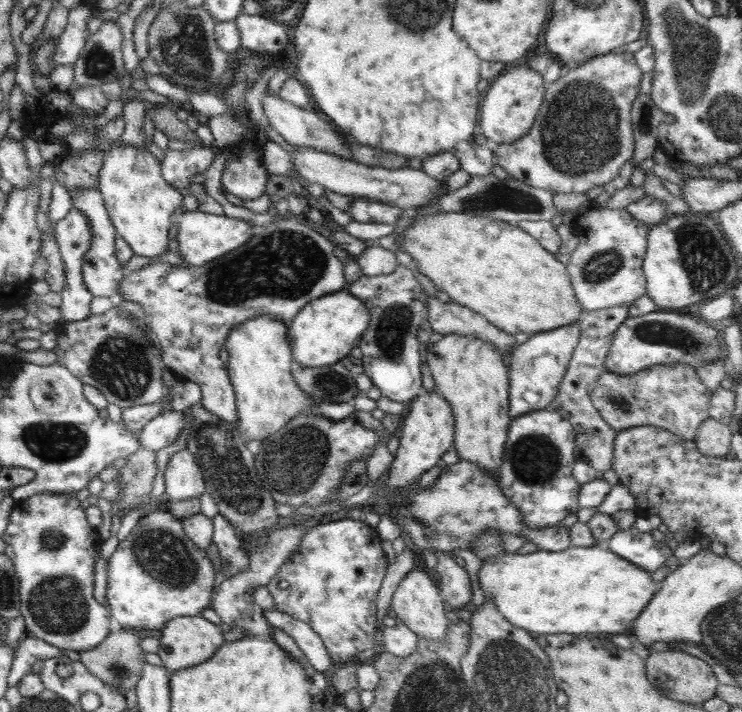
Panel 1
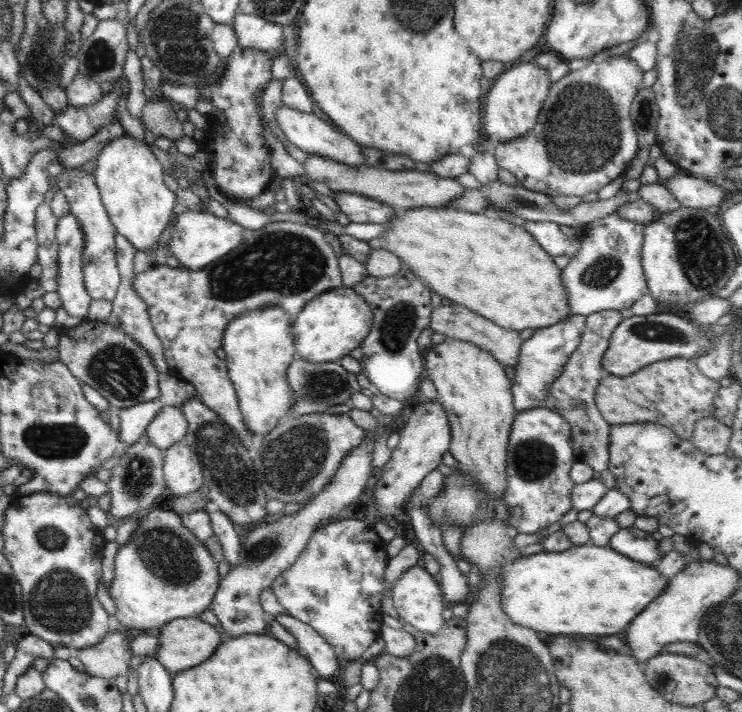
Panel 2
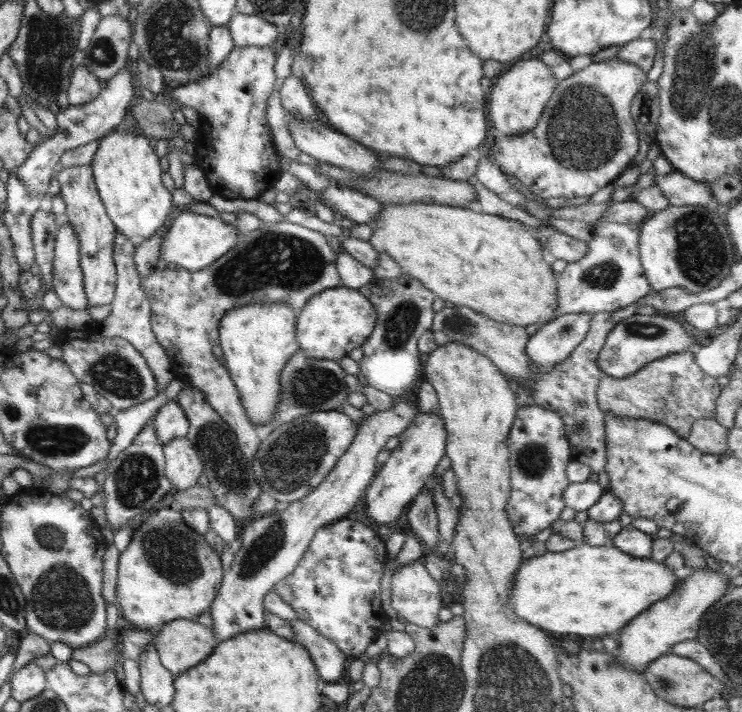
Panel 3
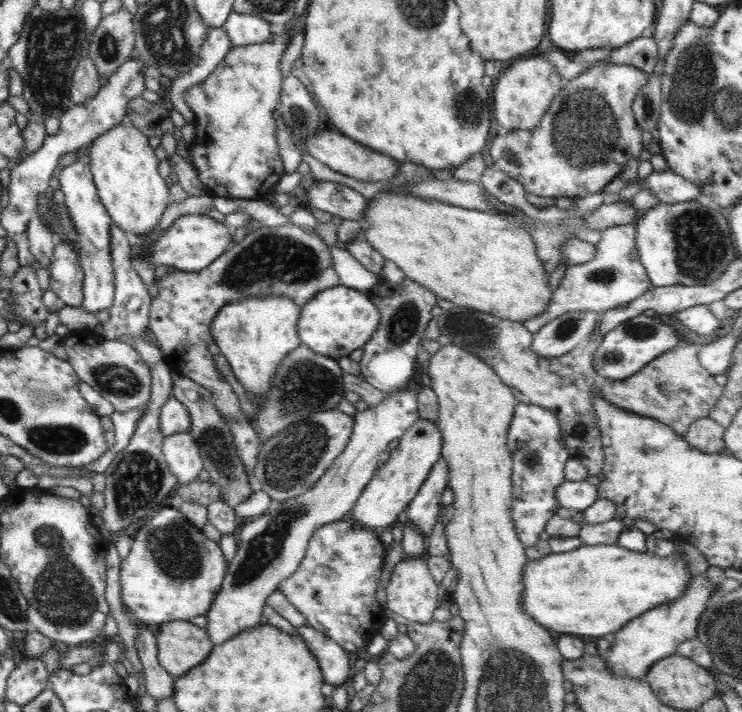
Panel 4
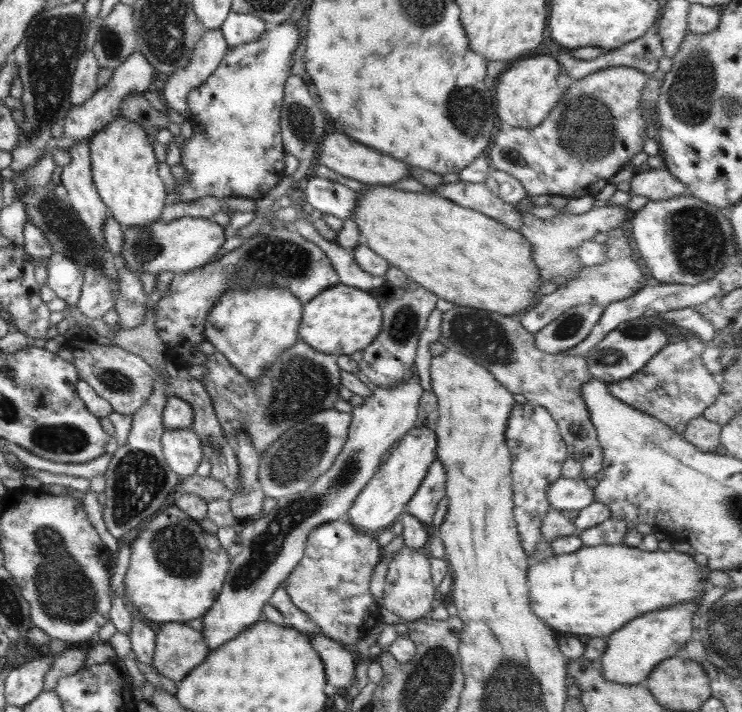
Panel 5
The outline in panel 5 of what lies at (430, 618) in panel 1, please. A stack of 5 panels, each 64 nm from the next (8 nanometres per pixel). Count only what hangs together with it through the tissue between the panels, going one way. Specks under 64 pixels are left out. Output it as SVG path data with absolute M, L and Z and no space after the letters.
M404 546L392 557L388 566L384 596L380 605L405 619L406 622L428 617L436 604L434 599L436 586L432 582L429 555L427 550L421 551Z

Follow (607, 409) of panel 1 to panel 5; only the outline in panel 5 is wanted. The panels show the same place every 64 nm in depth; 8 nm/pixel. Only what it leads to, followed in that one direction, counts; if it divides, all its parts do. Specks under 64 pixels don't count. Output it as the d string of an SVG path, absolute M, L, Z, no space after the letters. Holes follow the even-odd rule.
M688 331L679 342L669 342L663 346L637 374L624 378L623 381L606 383L608 394L624 402L626 406L640 410L642 414L648 414L667 424L676 433L682 434L687 424L694 418L703 416L722 392L722 386L716 383L705 363L705 349L704 342L699 336L695 332ZM667 384L676 384L679 396L667 395L664 390Z

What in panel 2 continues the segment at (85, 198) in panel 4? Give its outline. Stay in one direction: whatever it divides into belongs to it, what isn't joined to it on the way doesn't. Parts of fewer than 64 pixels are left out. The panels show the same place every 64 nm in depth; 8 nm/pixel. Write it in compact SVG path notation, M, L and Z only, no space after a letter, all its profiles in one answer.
M71 170L61 174L56 179L59 190L66 197L69 213L73 214L80 223L84 233L84 250L82 251L83 281L92 300L110 300L116 296L120 284L120 273L115 257L115 238L117 235L105 206L95 179L90 174L82 174L78 170Z

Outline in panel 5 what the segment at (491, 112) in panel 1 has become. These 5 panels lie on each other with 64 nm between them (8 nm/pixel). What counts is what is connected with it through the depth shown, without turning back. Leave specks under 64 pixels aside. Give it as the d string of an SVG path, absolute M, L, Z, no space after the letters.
M542 54L542 56L518 60L516 64L510 66L510 70L506 70L498 78L495 104L498 118L503 126L520 128L521 130L532 129L551 113L573 81L557 63L554 56Z

